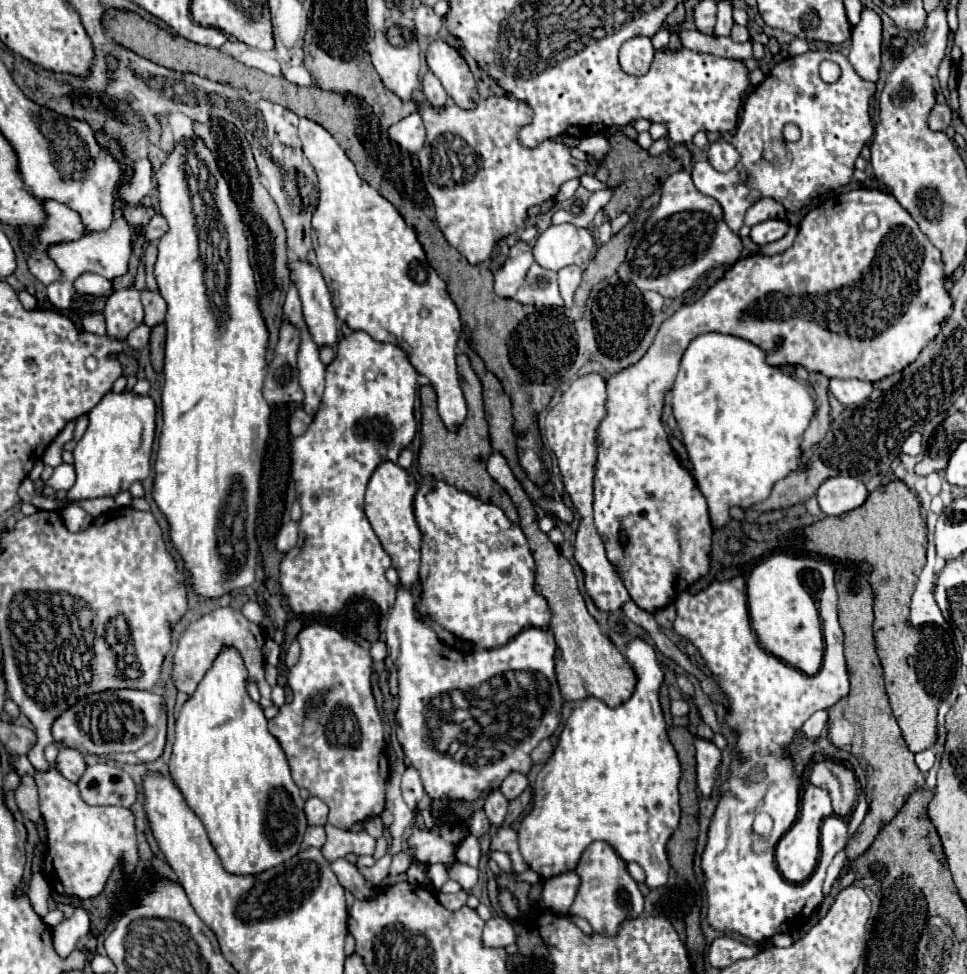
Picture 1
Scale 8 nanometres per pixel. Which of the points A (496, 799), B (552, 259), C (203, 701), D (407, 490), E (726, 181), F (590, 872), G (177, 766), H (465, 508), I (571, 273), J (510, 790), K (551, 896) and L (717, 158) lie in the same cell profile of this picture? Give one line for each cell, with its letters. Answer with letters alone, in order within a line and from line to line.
A
B
C G
D
E
F
H
I
J
K
L

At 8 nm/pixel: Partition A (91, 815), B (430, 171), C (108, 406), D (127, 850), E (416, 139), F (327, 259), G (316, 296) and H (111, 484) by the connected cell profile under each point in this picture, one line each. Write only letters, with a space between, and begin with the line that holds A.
A D
B
C H
E
F
G

